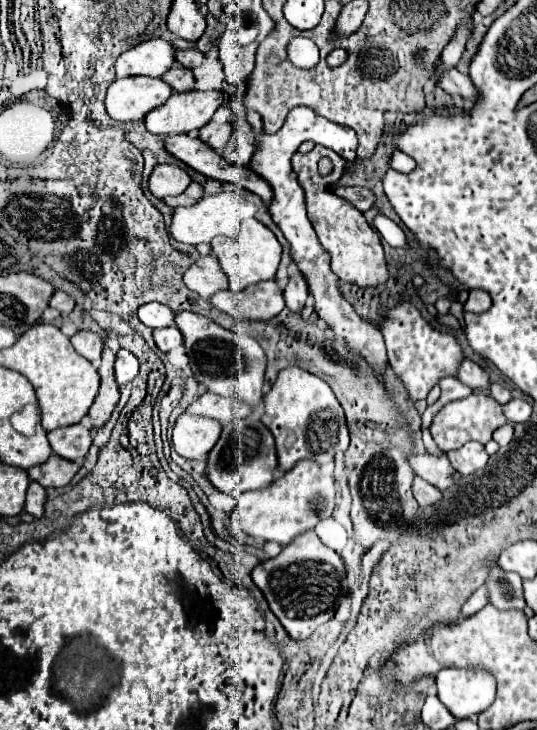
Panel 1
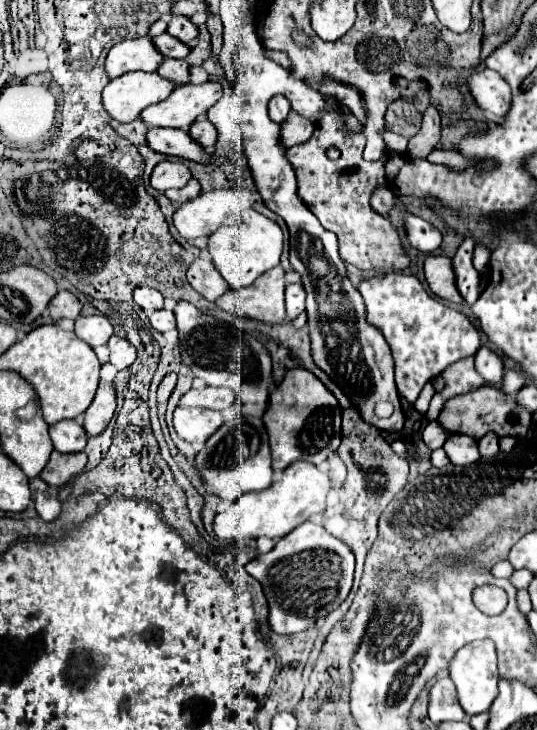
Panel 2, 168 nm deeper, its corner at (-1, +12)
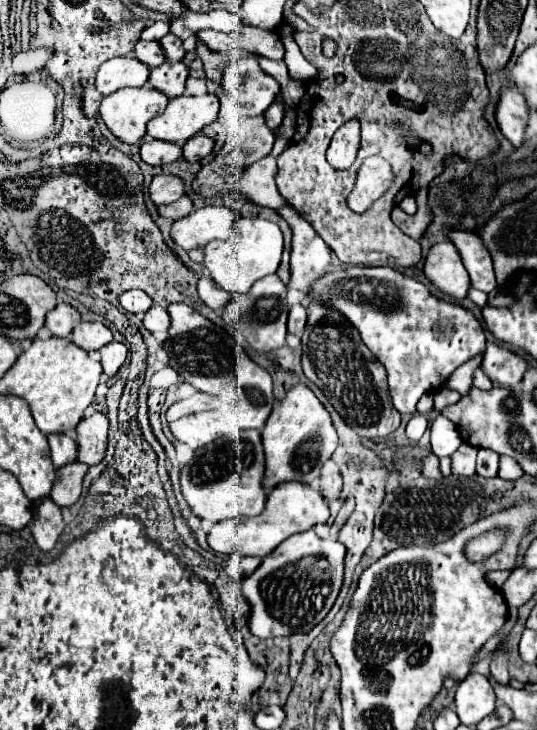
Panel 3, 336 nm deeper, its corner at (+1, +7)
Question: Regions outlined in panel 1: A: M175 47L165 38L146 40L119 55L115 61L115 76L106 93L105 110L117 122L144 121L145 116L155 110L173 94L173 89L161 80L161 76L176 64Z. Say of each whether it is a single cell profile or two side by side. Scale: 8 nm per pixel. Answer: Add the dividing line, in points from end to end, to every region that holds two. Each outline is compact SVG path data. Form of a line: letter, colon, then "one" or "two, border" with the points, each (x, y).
A: two, border (160, 78), (147, 75), (130, 75), (116, 79)

